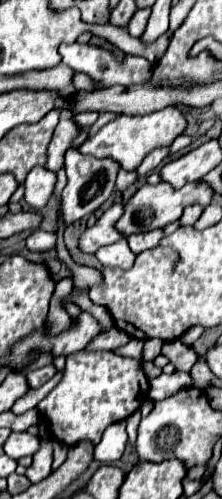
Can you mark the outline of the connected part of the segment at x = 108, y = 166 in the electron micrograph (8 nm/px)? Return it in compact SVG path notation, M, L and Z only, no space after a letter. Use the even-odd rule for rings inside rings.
M70 147L66 151L66 175L68 175L68 185L62 193L62 217L64 223L72 223L76 219L82 219L90 213L94 213L96 209L100 209L102 205L106 205L106 201L110 199L112 191L114 191L114 183L120 171L120 163L114 161L112 157L94 157L94 155L82 155L78 147Z

